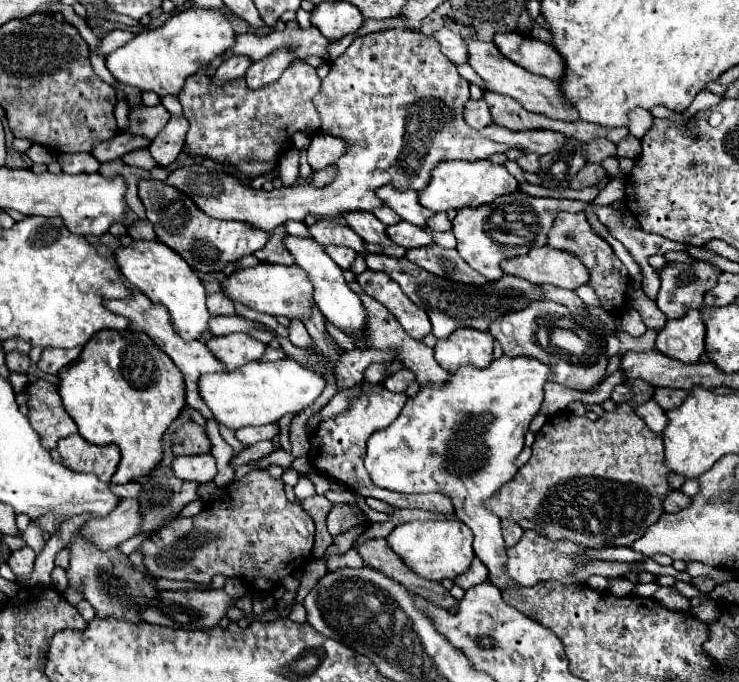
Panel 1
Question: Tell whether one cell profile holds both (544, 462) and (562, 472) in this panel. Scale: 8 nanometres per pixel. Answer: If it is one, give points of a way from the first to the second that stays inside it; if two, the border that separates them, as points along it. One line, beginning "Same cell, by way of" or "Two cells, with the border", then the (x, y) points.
Same cell, by way of (554, 467)

